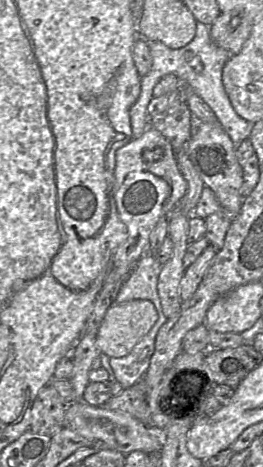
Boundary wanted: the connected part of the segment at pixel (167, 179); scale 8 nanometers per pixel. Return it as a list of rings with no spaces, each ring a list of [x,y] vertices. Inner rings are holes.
[[[150,123],[141,137],[132,138],[116,151],[114,175],[117,213],[127,225],[128,235],[115,252],[111,274],[126,278],[141,256],[147,252],[150,234],[159,220],[167,217],[185,195],[187,183],[178,169],[170,142]]]

